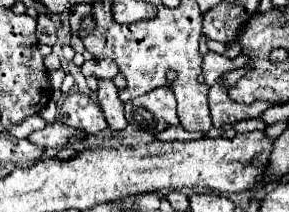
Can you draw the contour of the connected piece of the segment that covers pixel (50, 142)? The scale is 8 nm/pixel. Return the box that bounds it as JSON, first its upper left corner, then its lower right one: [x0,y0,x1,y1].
[28,121,76,149]

